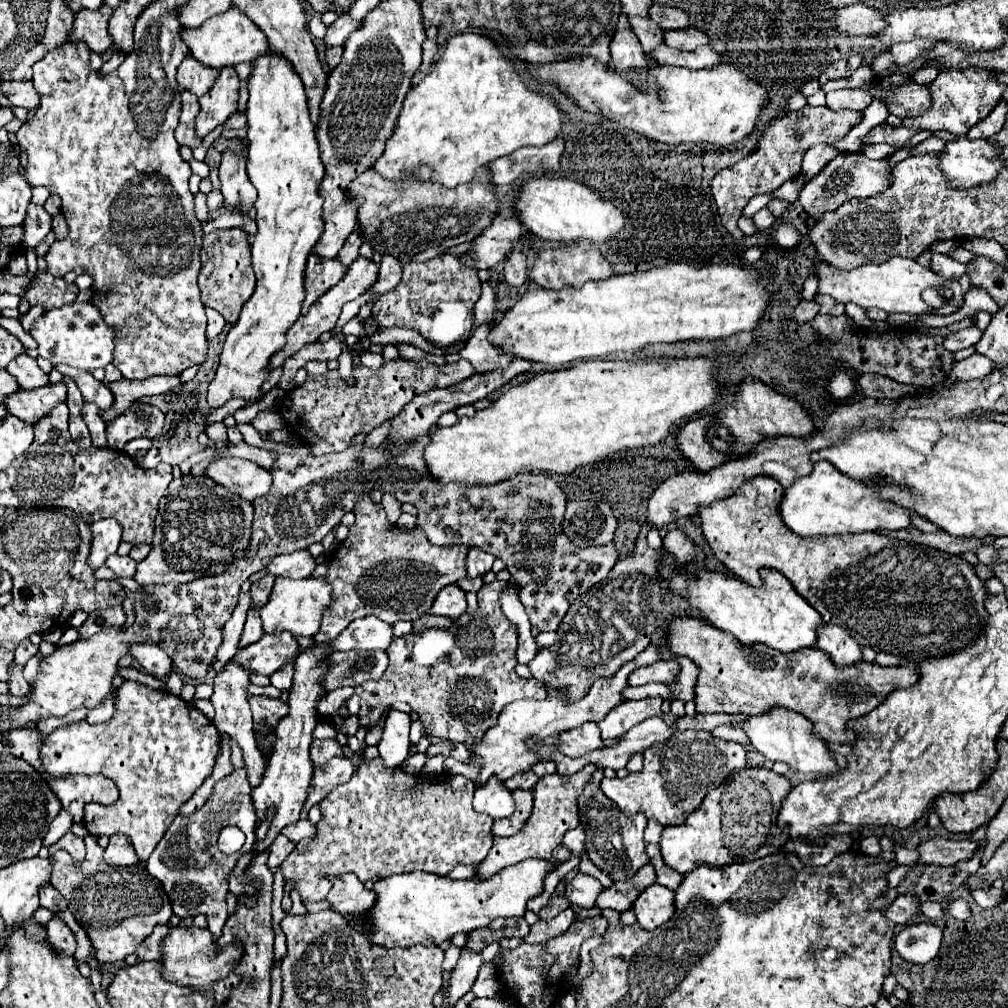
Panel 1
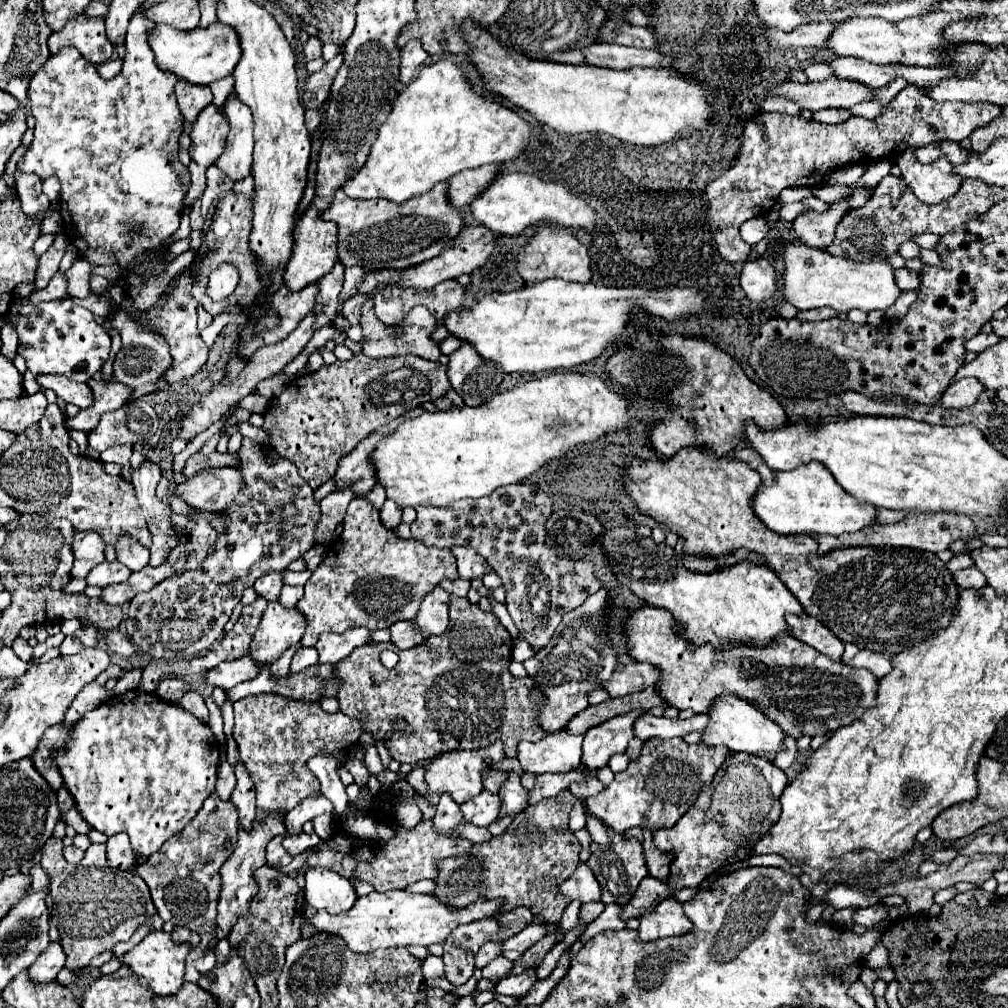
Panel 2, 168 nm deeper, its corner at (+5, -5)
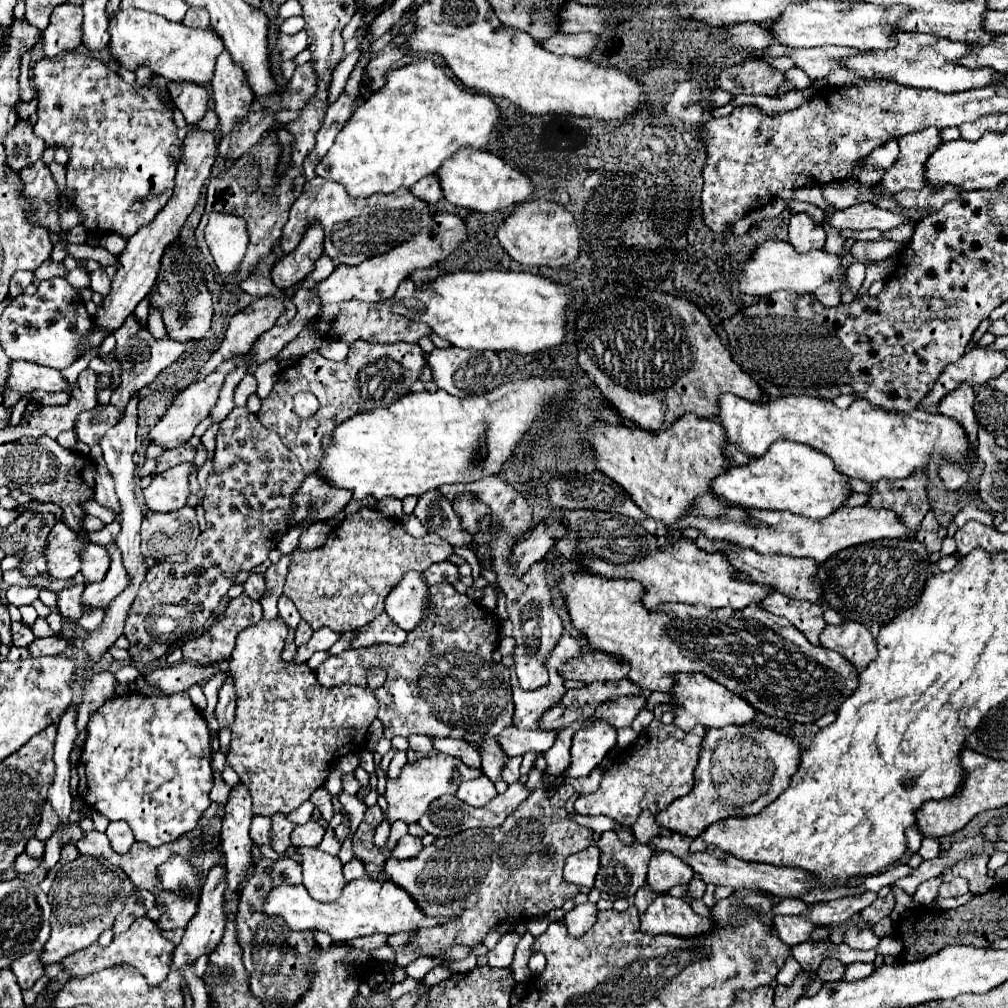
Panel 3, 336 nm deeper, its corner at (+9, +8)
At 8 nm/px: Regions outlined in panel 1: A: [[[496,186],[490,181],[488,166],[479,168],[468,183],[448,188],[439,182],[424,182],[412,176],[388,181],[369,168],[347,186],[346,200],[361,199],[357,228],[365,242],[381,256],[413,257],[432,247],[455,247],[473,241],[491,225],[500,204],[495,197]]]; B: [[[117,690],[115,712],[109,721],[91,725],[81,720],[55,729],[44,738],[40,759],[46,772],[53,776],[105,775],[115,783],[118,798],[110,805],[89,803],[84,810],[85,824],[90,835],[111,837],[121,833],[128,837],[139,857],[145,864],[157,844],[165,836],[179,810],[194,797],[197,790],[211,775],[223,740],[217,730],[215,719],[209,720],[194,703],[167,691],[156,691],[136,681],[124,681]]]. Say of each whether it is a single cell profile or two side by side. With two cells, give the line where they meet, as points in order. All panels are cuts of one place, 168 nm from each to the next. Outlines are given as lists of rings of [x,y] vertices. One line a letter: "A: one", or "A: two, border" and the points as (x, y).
A: one
B: one

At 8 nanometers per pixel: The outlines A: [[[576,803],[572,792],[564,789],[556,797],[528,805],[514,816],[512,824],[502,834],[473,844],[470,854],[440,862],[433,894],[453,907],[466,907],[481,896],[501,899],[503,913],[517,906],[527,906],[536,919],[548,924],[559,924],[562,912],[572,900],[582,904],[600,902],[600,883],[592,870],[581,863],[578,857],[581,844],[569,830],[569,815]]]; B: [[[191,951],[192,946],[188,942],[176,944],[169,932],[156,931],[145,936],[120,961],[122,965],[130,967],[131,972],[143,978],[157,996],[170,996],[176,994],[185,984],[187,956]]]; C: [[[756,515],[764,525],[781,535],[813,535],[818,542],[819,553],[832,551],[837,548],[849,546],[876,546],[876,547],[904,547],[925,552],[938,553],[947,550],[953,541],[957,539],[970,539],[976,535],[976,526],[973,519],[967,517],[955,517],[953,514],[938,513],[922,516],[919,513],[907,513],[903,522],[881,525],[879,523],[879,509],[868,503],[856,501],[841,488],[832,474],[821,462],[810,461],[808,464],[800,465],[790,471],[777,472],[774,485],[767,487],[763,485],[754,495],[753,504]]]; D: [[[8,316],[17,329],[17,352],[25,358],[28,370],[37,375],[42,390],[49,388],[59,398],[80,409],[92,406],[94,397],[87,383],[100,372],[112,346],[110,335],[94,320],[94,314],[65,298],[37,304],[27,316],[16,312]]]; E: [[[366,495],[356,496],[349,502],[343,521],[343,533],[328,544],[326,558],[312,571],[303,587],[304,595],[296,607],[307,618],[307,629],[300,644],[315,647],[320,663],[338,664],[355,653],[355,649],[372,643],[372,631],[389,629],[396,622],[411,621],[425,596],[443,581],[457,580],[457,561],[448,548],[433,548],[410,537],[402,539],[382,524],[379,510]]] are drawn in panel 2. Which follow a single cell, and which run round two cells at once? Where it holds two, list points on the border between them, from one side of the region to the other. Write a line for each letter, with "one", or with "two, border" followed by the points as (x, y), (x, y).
A: two, border (580, 862), (576, 869), (559, 886), (559, 891), (570, 901)
B: one
C: two, border (879, 524), (837, 535), (813, 535)
D: two, border (37, 375), (41, 373), (59, 373), (76, 381), (86, 383)
E: two, border (371, 631), (363, 625), (358, 625), (342, 632), (324, 632), (317, 639), (315, 646)

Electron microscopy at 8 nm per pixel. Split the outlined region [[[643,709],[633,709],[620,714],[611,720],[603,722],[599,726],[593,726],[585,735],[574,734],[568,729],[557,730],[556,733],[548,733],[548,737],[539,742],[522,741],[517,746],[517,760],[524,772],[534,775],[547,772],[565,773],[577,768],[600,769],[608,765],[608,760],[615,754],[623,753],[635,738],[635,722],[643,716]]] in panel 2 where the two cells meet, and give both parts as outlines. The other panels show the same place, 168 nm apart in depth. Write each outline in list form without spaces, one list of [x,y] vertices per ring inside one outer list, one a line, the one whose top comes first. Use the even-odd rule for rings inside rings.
[[[643,709],[629,710],[587,730],[582,747],[583,767],[603,768],[611,756],[625,752],[628,742],[635,738],[635,722],[644,714]]]
[[[568,729],[557,730],[556,733],[548,733],[548,737],[540,739],[539,742],[522,741],[517,746],[517,760],[524,772],[534,775],[547,772],[565,773],[569,770],[583,768],[582,747],[584,735],[574,734]]]

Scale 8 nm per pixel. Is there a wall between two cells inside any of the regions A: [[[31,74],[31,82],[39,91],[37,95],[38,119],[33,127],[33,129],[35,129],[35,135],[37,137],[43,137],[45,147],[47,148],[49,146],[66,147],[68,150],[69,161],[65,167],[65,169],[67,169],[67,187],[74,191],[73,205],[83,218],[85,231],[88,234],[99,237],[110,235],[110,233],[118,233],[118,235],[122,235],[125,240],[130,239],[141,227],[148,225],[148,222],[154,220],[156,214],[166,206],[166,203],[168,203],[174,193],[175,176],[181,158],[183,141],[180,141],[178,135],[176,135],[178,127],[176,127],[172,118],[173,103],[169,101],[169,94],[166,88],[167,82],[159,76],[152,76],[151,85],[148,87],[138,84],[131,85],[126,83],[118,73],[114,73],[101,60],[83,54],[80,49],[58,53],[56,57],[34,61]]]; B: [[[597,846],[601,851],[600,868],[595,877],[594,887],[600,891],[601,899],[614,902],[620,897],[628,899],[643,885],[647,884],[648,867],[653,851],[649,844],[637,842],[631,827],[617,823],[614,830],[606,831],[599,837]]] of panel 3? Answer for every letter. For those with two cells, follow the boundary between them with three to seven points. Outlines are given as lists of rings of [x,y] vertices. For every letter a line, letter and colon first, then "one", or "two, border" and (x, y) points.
A: one
B: two, border (612, 830), (625, 844), (636, 842)

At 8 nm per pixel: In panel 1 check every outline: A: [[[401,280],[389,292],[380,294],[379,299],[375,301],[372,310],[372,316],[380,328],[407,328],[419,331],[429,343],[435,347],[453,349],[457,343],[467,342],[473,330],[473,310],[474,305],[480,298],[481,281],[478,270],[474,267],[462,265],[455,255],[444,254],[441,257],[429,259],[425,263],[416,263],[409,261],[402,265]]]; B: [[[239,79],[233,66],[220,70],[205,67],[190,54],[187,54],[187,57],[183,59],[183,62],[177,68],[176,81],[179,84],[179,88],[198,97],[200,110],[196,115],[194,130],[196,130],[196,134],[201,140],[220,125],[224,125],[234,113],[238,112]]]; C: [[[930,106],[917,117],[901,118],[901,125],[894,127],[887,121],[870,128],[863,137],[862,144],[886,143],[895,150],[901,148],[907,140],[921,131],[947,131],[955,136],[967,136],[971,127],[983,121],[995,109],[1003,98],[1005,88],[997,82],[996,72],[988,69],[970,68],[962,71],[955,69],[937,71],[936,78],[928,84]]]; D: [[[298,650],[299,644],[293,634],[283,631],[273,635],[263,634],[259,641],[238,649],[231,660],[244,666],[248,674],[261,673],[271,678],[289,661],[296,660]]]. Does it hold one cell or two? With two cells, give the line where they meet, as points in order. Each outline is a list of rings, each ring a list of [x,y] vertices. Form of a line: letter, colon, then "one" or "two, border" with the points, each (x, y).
A: one
B: two, border (220, 70), (212, 86), (198, 98)
C: one
D: one

